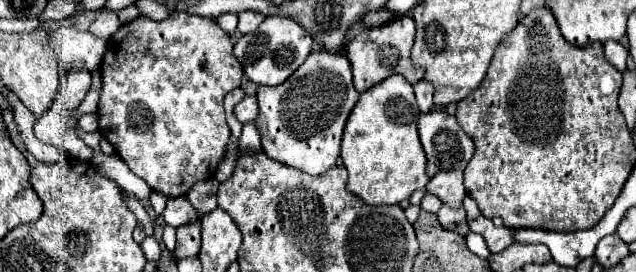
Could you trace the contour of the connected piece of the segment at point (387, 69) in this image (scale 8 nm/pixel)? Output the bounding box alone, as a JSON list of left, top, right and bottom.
[347,17,425,93]

